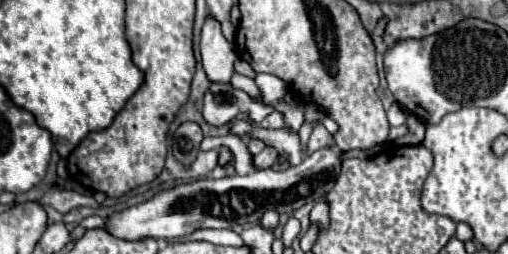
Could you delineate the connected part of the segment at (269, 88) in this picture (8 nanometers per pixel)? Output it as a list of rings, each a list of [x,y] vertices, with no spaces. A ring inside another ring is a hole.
[[[260,73],[256,75],[256,83],[262,91],[262,97],[264,97],[264,105],[274,105],[276,101],[280,101],[286,91],[288,91],[288,83],[284,79],[278,79],[276,75],[266,75],[266,73]]]

